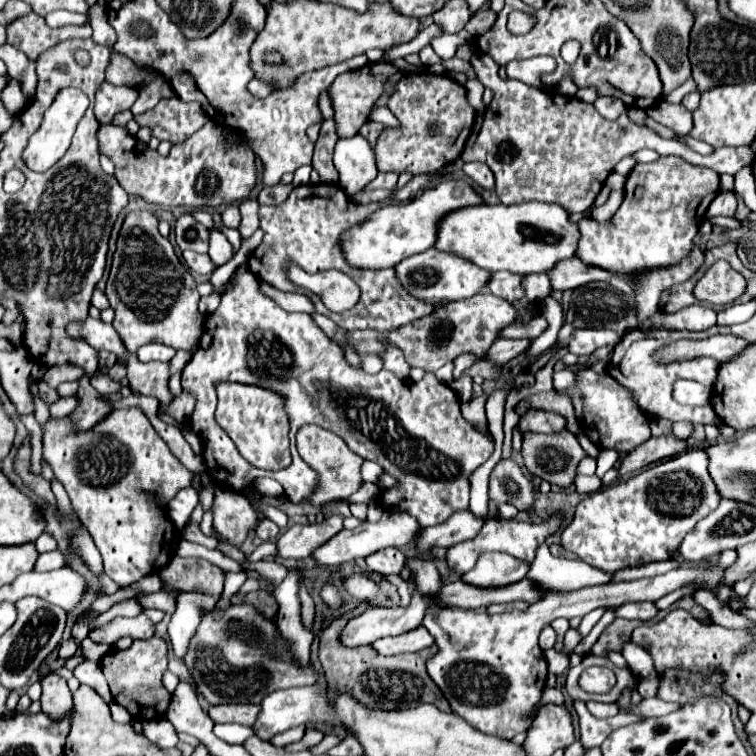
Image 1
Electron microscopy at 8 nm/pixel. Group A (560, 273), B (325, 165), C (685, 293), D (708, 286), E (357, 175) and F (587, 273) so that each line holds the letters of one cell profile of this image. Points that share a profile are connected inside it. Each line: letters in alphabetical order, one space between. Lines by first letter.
A F
B
C
D
E

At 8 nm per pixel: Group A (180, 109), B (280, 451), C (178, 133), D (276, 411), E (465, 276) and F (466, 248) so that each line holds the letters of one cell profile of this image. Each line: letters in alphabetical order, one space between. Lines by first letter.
A C
B D
E
F

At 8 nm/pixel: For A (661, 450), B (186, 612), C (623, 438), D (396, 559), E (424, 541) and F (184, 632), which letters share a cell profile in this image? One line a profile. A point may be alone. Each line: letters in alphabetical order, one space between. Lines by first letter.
A
B F
C
D
E

